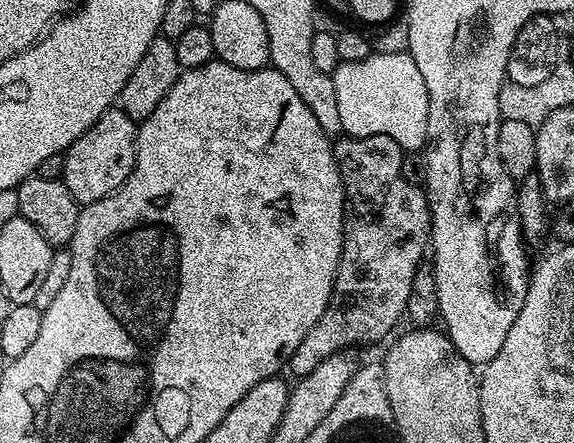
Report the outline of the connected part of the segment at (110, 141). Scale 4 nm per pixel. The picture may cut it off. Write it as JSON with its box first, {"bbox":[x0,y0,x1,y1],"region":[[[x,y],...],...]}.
{"bbox":[62,107,137,207],"region":[[[113,107],[105,111],[72,146],[64,150],[62,180],[64,186],[70,191],[70,195],[74,195],[74,199],[81,207],[94,203],[98,199],[106,199],[106,195],[110,195],[118,187],[122,187],[122,183],[126,183],[136,162],[137,128],[137,122],[132,121],[130,115],[126,115],[126,111],[122,111],[119,107]]]}

